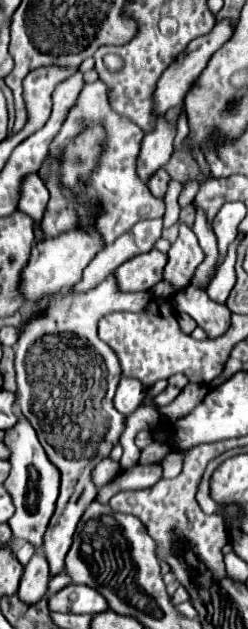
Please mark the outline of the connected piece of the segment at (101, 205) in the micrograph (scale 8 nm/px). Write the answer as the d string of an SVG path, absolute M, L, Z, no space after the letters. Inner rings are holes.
M100 80L86 84L82 88L82 92L80 92L76 104L70 108L58 136L52 140L48 156L42 162L42 168L38 174L44 182L44 186L50 190L50 200L48 200L44 218L42 218L46 236L54 238L54 236L60 236L60 234L76 230L76 228L94 228L104 238L104 244L110 244L118 236L128 232L136 222L146 220L146 218L162 218L164 216L164 210L166 210L164 198L152 196L148 186L136 174L136 156L140 152L140 142L144 136L144 130L138 128L134 122L112 112L110 104L106 102L106 92L108 92L108 88ZM88 120L104 126L106 142L102 144L98 162L90 174L90 180L88 180L90 188L84 188L82 200L76 200L74 192L60 182L60 158L62 158L62 152L66 150L66 146L86 130Z

